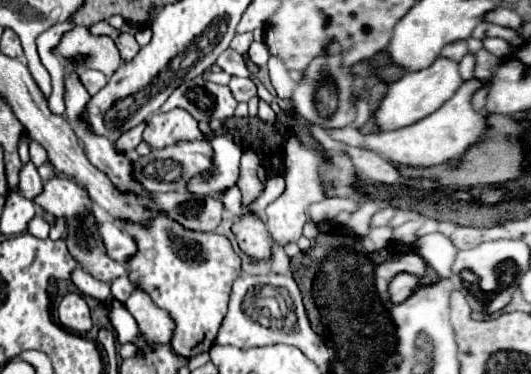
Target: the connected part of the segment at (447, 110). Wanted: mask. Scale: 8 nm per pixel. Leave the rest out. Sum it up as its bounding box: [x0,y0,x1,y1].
[328,78,486,168]

